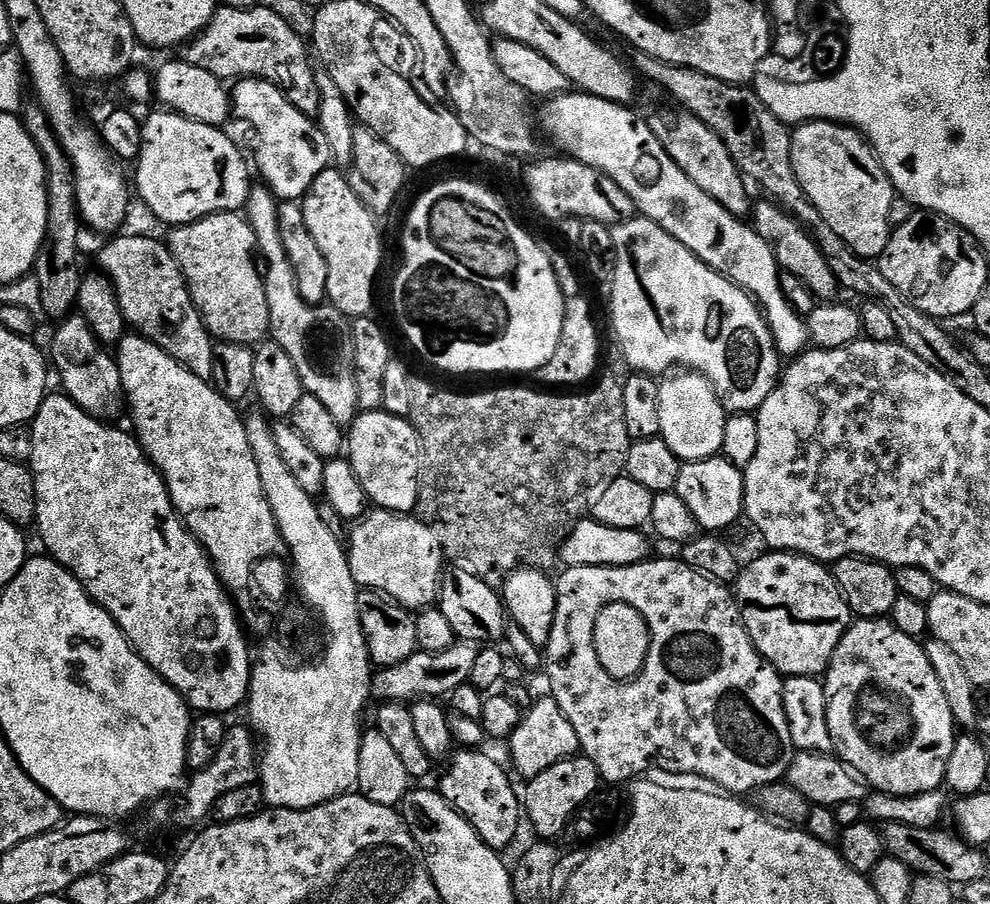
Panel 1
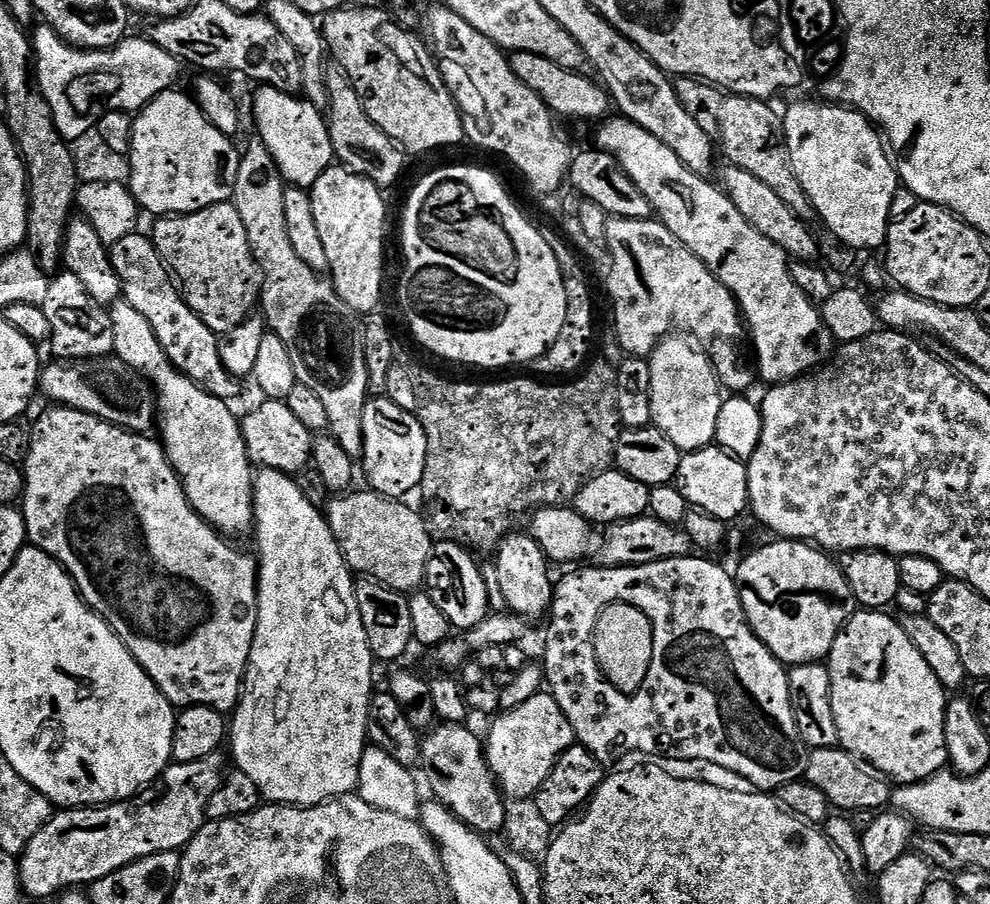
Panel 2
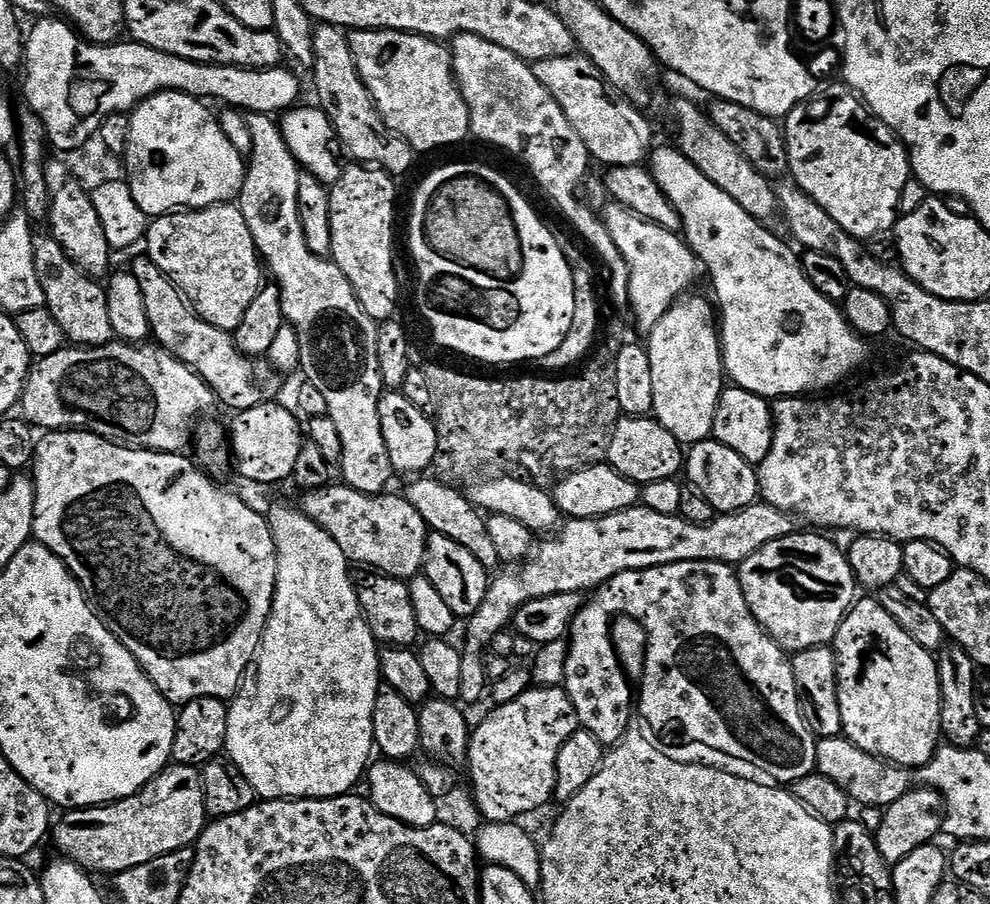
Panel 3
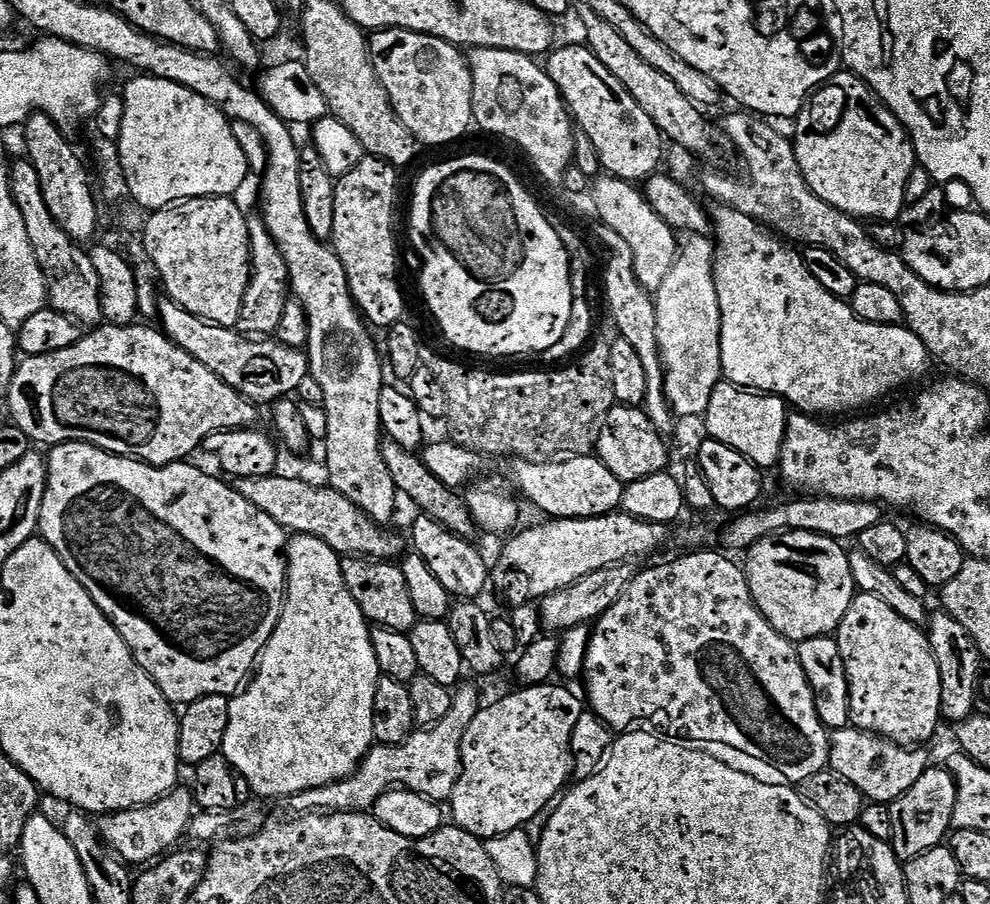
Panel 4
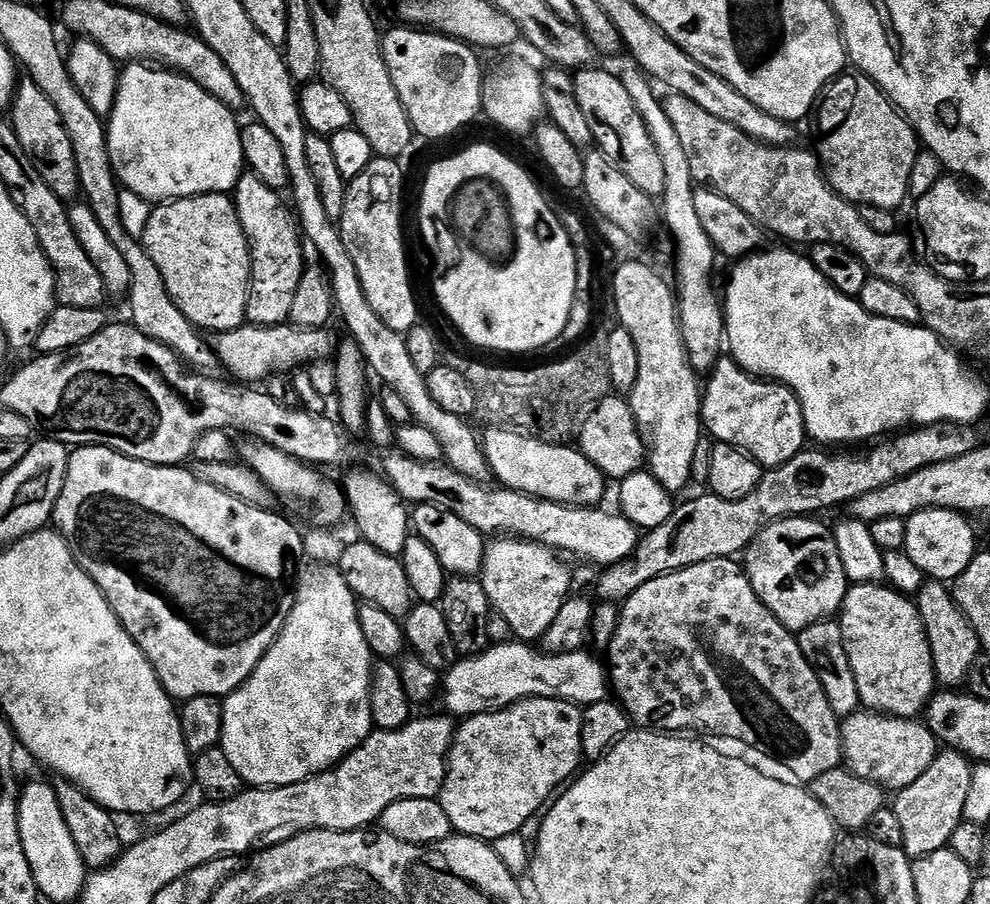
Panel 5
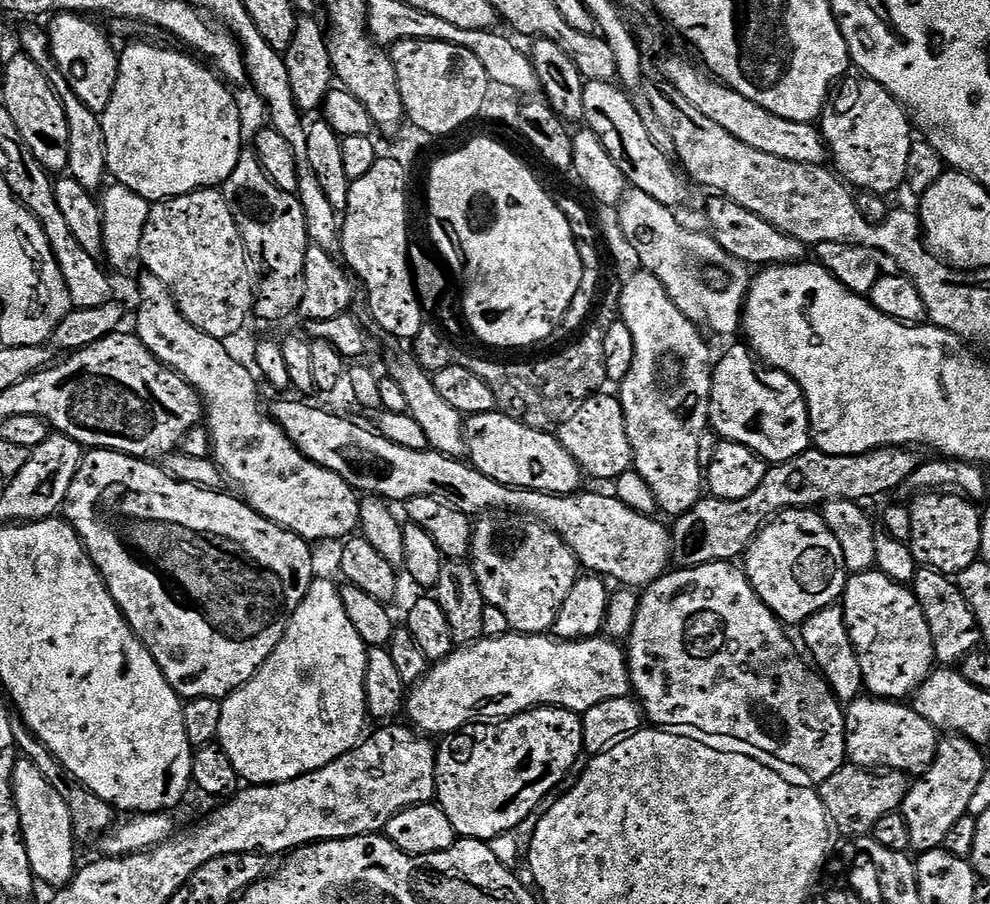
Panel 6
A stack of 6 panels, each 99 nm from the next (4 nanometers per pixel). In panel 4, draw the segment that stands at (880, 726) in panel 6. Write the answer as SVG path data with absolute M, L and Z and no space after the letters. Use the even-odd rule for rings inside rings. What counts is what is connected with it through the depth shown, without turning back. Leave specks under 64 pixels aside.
M849 726L831 733L828 768L842 774L846 782L858 786L865 801L890 806L902 798L902 794L906 794L906 790L910 790L910 786L914 786L914 782L918 782L918 778L922 778L922 774L930 767L930 760L924 751L923 747L895 744L883 736L873 736L871 732Z

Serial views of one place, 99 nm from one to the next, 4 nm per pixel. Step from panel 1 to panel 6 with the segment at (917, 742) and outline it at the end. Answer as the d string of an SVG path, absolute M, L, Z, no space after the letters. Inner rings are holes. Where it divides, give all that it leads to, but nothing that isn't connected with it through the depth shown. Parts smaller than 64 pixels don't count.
M878 571L870 572L854 572L849 575L848 585L844 588L842 597L842 607L844 609L844 617L846 618L846 626L850 630L850 638L854 642L854 650L858 654L858 666L862 666L862 678L864 679L864 687L871 695L882 700L898 700L901 702L907 701L909 697L915 693L916 689L922 686L925 678L934 670L934 646L930 638L930 626L926 622L926 614L922 614L922 606L918 602L915 592L906 584L899 584L890 578L886 578L886 574Z

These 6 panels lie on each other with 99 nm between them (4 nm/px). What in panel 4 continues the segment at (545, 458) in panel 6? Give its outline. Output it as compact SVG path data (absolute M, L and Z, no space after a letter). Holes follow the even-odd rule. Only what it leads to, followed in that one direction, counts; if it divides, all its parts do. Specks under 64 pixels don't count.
M595 455L569 456L555 462L541 462L539 459L516 458L511 461L512 476L520 487L519 495L541 508L548 518L594 518L615 512L623 505L624 481L620 480Z

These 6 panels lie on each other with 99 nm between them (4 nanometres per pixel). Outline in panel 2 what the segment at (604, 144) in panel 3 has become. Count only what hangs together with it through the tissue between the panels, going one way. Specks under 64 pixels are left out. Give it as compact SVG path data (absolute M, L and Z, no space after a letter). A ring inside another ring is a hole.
M514 52L511 53L510 59L514 74L518 74L518 78L522 78L522 82L526 82L526 86L530 86L530 90L534 90L534 94L538 94L538 98L544 100L544 105L549 112L557 117L565 116L568 120L600 122L608 116L606 115L608 111L613 111L614 101L609 96L607 88L603 83L583 76L585 74L583 71L558 66L558 62L550 62L550 58L542 58L542 54Z

